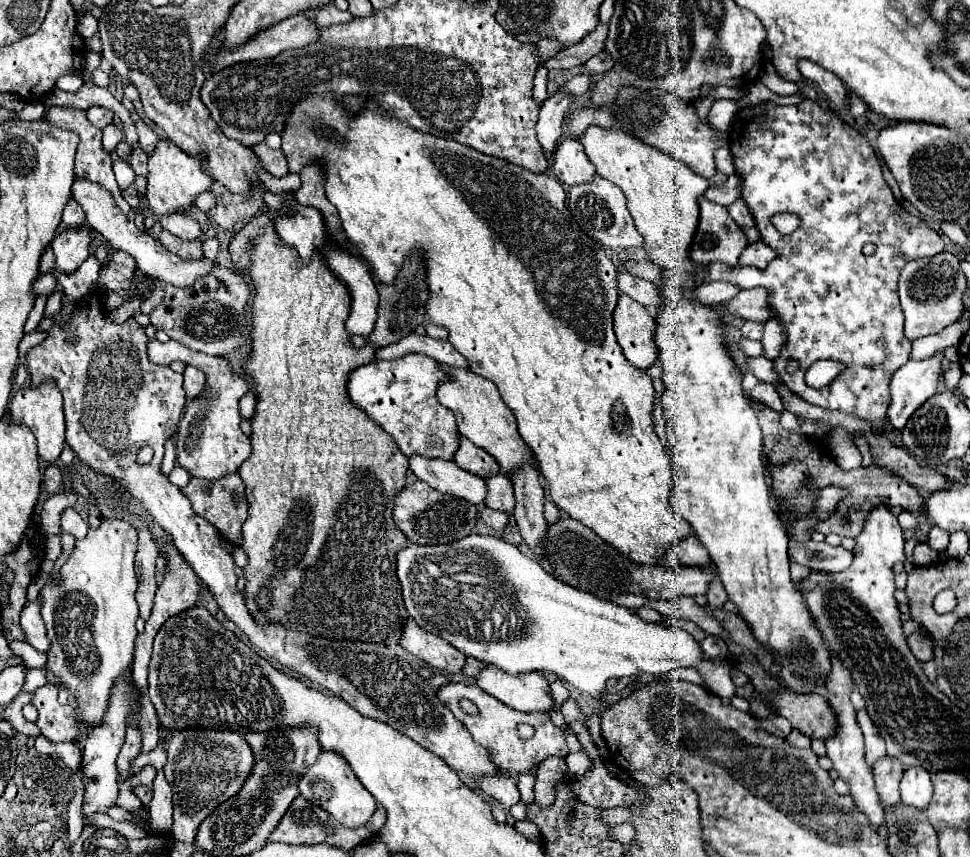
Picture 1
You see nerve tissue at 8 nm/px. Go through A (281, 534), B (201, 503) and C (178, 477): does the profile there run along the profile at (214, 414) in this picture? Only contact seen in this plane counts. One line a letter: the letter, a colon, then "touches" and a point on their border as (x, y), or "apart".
A: touches (250, 456)
B: touches (214, 479)
C: touches (184, 469)

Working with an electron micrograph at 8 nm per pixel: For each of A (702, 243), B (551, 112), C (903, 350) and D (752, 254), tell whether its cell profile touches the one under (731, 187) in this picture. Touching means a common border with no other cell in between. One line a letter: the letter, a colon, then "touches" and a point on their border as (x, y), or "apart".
A: touches (714, 201)
B: apart
C: touches (740, 184)
D: apart

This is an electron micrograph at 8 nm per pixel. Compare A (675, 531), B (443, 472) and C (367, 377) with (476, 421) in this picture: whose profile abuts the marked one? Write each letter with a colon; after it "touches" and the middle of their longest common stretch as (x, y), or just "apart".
A: touches (508, 407)
B: apart
C: touches (440, 402)

